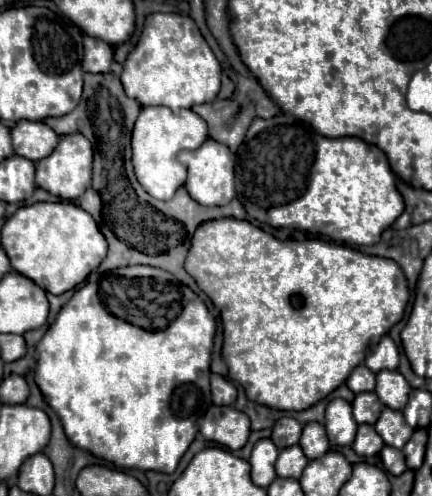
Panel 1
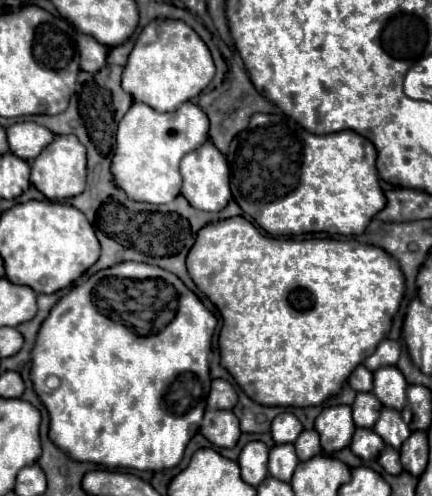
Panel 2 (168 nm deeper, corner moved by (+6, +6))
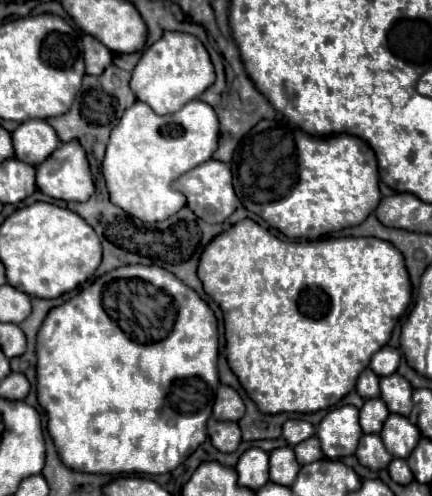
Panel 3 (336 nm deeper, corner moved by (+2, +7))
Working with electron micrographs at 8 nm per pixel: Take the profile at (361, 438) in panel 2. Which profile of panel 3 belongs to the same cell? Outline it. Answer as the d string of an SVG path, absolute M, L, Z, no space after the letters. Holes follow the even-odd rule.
M365 434L361 436L361 444L357 448L357 458L363 466L371 468L371 470L379 470L385 468L391 462L391 454L387 452L383 440L379 438L379 434Z

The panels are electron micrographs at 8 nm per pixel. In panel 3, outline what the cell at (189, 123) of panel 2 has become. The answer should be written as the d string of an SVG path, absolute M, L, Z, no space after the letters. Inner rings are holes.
M191 100L181 110L159 116L145 102L135 102L125 110L111 132L107 154L101 166L111 202L143 222L159 222L185 206L185 196L173 188L173 182L213 156L219 138L215 110Z

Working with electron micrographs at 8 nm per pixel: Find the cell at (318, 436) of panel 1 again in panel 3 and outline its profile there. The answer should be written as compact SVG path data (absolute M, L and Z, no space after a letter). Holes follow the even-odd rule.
M311 436L309 440L303 440L301 444L293 446L295 454L297 454L297 462L299 464L309 464L313 460L319 460L323 458L323 452L321 452L321 444L317 440L317 436Z

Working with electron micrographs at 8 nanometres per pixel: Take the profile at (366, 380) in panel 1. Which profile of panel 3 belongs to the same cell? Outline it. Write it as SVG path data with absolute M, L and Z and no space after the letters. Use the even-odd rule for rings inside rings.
M365 368L365 372L361 372L361 376L357 380L357 392L361 394L361 398L379 396L379 376L371 368Z

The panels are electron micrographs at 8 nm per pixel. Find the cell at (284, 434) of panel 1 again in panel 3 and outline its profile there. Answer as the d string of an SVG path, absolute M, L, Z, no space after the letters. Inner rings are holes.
M287 420L287 422L283 424L283 438L285 438L291 446L299 444L301 440L307 440L307 438L313 436L313 434L315 434L315 428L313 428L309 422L305 422L305 420Z

